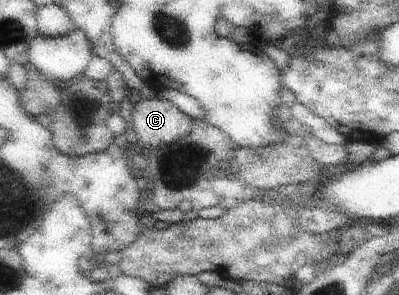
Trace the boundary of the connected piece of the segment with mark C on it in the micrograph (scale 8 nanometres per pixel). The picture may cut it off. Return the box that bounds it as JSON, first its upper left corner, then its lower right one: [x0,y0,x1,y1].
[132,97,194,147]

